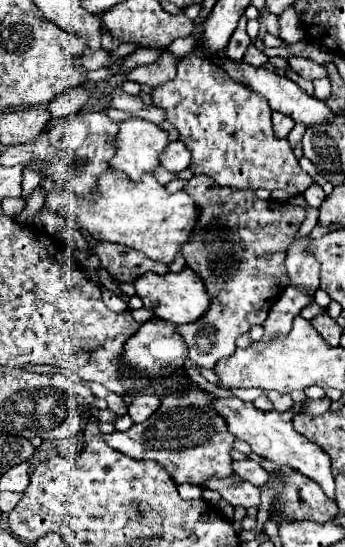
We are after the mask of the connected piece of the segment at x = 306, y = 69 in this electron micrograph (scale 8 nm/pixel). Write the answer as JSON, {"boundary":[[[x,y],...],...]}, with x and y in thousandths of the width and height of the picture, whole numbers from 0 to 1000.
{"boundary":[[[870,102],[835,106],[835,124],[887,146],[916,146],[916,143],[945,139],[945,124],[933,117],[893,106],[870,106]]]}

